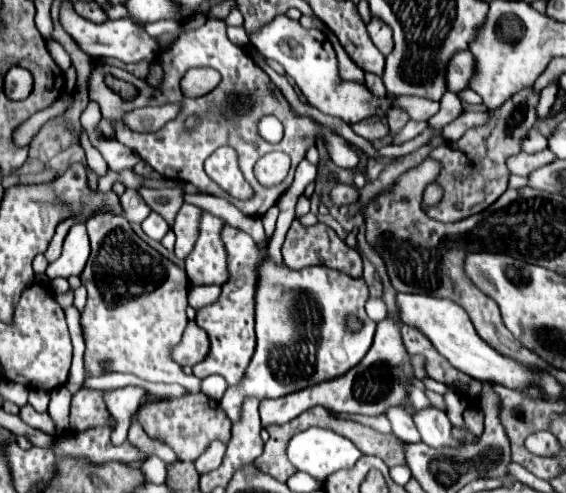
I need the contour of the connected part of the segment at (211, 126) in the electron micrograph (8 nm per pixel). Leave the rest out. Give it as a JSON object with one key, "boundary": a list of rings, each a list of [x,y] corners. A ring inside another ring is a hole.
{"boundary":[[[208,18],[204,26],[200,26],[196,30],[190,30],[190,32],[178,36],[176,42],[168,50],[160,50],[156,60],[162,64],[162,70],[164,70],[164,78],[162,78],[160,86],[150,86],[150,84],[144,84],[144,82],[136,82],[138,78],[134,78],[126,70],[120,70],[120,68],[114,68],[114,66],[102,66],[102,68],[94,68],[92,74],[90,74],[90,80],[88,80],[88,98],[90,98],[90,102],[96,102],[96,88],[98,88],[98,98],[100,98],[100,94],[102,94],[102,78],[106,74],[112,74],[116,78],[122,78],[126,82],[136,84],[136,88],[140,90],[140,94],[138,94],[138,98],[134,102],[98,100],[96,104],[100,106],[102,118],[106,118],[106,120],[110,120],[114,124],[116,140],[122,142],[124,146],[132,148],[146,164],[150,164],[164,178],[184,180],[184,182],[190,182],[190,184],[198,186],[206,194],[214,194],[214,196],[226,198],[228,202],[232,202],[246,216],[262,216],[270,206],[274,206],[278,202],[278,198],[284,194],[284,190],[292,184],[296,166],[300,164],[300,160],[304,160],[308,148],[314,146],[314,144],[318,144],[318,140],[324,144],[324,148],[328,150],[328,156],[332,158],[332,162],[338,168],[354,168],[354,166],[360,164],[360,156],[350,148],[350,142],[346,142],[342,136],[336,136],[336,134],[328,132],[314,118],[310,118],[310,116],[296,116],[292,112],[292,108],[286,102],[286,98],[282,96],[282,92],[272,84],[272,80],[268,78],[268,74],[252,62],[252,56],[246,54],[242,48],[234,46],[226,38],[226,24],[224,24],[224,20],[212,20],[212,18]],[[194,66],[212,66],[212,68],[216,68],[222,74],[222,82],[210,94],[190,100],[190,98],[184,98],[182,92],[180,92],[180,78],[184,76],[184,72],[188,68],[194,68]],[[222,96],[224,96],[224,122],[220,122],[220,118],[218,120],[212,120],[212,114],[210,114],[210,110],[216,112],[216,108],[220,108]],[[166,100],[168,102],[180,102],[182,104],[182,114],[196,114],[200,118],[198,130],[184,130],[184,116],[168,122],[162,130],[158,130],[154,134],[136,134],[136,132],[128,130],[122,124],[122,118],[124,118],[126,112],[130,112],[134,108],[142,108],[142,106],[158,106],[160,102],[166,102]],[[268,114],[274,114],[284,124],[284,138],[278,144],[270,144],[270,142],[266,142],[258,134],[258,120],[262,116],[268,116]],[[220,146],[230,146],[230,148],[236,150],[236,154],[238,154],[238,166],[240,166],[244,178],[248,180],[248,184],[254,190],[254,196],[252,198],[248,198],[248,200],[236,200],[236,198],[232,198],[226,190],[218,188],[210,180],[210,176],[204,172],[204,160],[216,148],[220,148]],[[272,150],[286,152],[292,158],[292,166],[290,166],[288,178],[284,182],[280,182],[278,186],[266,188],[266,186],[262,186],[256,180],[252,168],[254,168],[254,164],[256,164],[256,160],[260,156],[264,156],[264,154],[268,154]]]}

